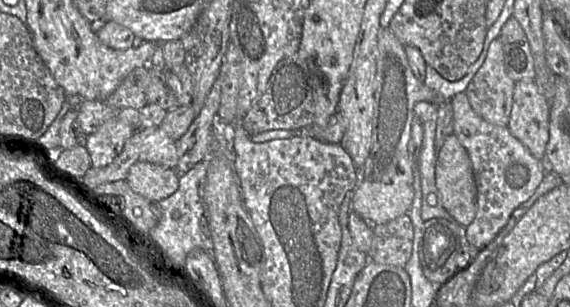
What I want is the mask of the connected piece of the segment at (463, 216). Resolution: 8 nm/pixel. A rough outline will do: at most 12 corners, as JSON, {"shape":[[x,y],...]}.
{"shape":[[454,134],[438,151],[444,208],[463,227],[476,216],[469,154]]}

